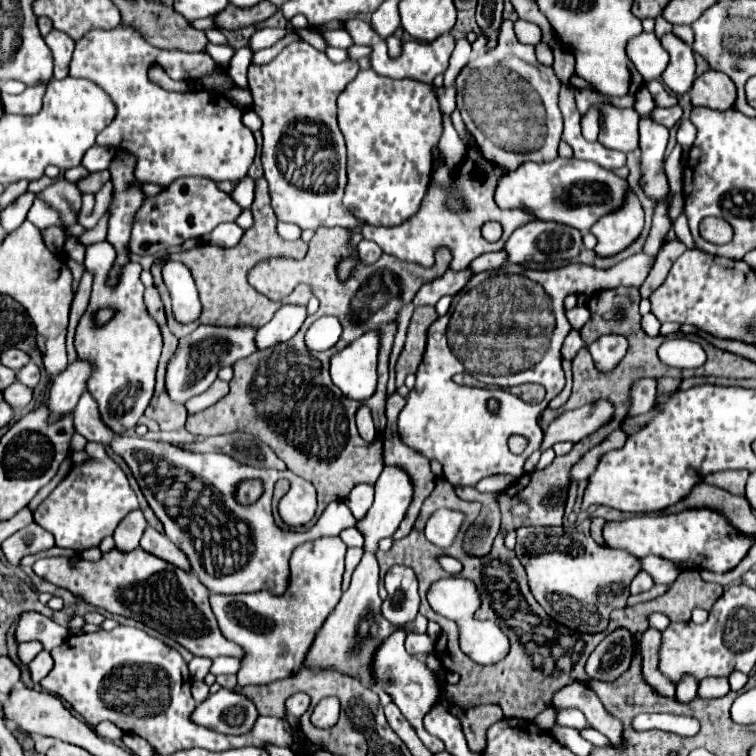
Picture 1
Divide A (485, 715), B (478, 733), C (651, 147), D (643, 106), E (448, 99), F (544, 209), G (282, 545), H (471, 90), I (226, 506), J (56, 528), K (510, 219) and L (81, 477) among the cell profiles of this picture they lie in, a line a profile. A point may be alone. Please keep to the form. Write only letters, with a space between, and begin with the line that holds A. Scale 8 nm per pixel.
A B
C
D
E
F
G I
H
J L
K

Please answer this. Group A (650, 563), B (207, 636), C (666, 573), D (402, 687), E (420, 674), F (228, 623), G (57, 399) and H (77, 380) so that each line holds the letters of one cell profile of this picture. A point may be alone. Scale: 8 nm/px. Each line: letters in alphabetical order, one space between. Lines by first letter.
A C
B
D E
F
G H

